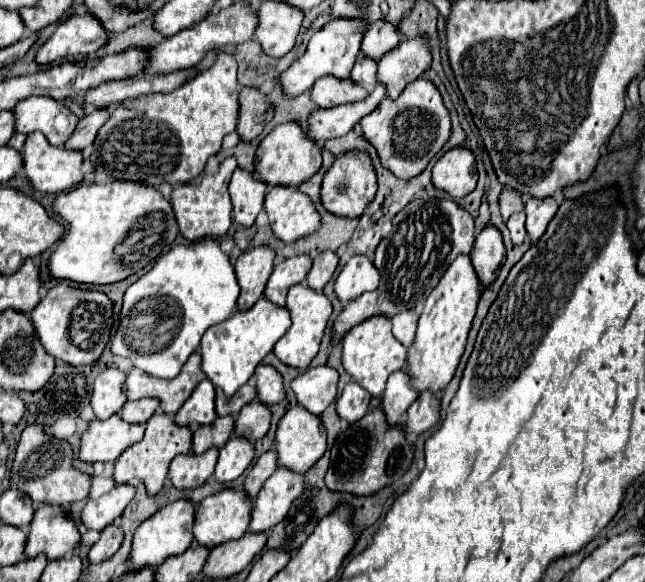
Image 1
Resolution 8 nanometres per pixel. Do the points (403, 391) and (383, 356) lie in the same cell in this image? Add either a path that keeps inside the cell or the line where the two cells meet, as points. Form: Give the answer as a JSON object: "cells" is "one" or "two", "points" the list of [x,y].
{"cells":"two","points":[[382,396],[383,392],[385,391],[386,383],[389,379],[389,376],[393,372],[399,371],[401,370],[401,368],[406,367]]}

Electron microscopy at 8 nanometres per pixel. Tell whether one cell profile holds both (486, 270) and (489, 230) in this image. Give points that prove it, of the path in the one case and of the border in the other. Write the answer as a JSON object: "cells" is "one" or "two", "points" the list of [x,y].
{"cells":"one","points":[[486,250]]}

